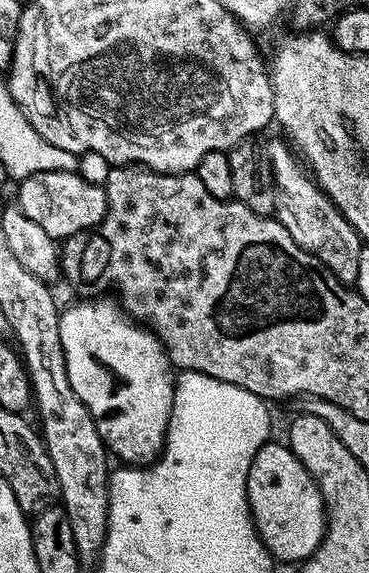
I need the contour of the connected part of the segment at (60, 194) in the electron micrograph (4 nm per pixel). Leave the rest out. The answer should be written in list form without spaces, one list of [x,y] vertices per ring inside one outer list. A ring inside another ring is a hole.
[[[61,170],[60,172],[36,172],[32,176],[21,179],[17,183],[18,198],[16,205],[22,209],[26,216],[31,217],[48,236],[56,240],[70,238],[73,234],[78,234],[81,230],[90,230],[101,227],[102,218],[106,215],[106,188],[105,185],[89,183],[88,180],[81,177],[78,172],[72,170]]]

